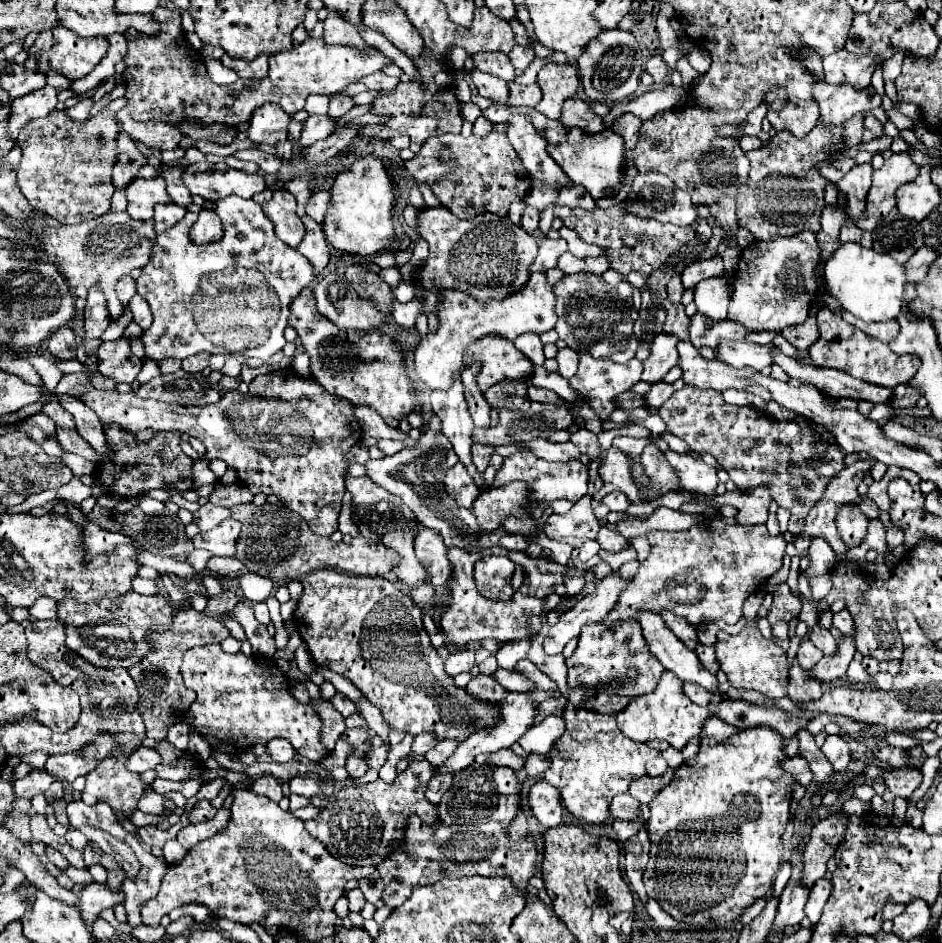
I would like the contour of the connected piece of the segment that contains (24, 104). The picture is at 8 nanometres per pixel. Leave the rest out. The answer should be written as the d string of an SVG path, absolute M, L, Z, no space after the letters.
M46 85L38 91L32 91L30 95L24 95L22 99L14 99L12 101L12 113L8 117L10 125L8 125L8 131L18 137L18 129L36 119L36 117L46 117L54 111L58 99L56 99L58 91L52 87L52 85Z

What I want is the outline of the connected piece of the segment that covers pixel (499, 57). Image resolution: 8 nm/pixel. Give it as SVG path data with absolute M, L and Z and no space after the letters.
M498 51L478 53L472 59L474 59L474 67L484 71L484 73L492 73L496 77L502 77L504 81L514 81L516 79L514 67L512 67L506 53L498 53Z

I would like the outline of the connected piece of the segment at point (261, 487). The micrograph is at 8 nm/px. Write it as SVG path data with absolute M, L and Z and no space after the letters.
M278 371L276 377L276 389L260 385L262 381L252 381L250 389L246 393L230 391L226 393L220 403L216 405L178 405L178 403L164 403L156 399L140 399L136 393L108 393L100 389L88 389L80 401L100 417L104 425L118 423L124 431L132 433L140 441L150 441L152 435L158 431L180 431L192 437L198 437L206 445L206 459L222 459L228 467L234 467L238 473L238 479L252 491L252 493L274 493L290 507L292 511L298 511L304 521L310 525L310 529L316 535L330 537L338 529L338 513L340 503L344 497L344 473L348 469L348 463L344 461L346 451L362 439L362 429L354 417L352 403L340 397L334 397L314 381L306 381L298 377L292 371Z

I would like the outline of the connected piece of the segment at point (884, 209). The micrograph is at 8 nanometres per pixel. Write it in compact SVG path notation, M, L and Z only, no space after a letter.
M908 151L894 153L884 161L880 169L874 171L874 181L866 197L866 211L862 219L852 219L856 227L872 231L876 223L886 217L896 207L896 189L910 183L918 175L918 167L910 161Z

